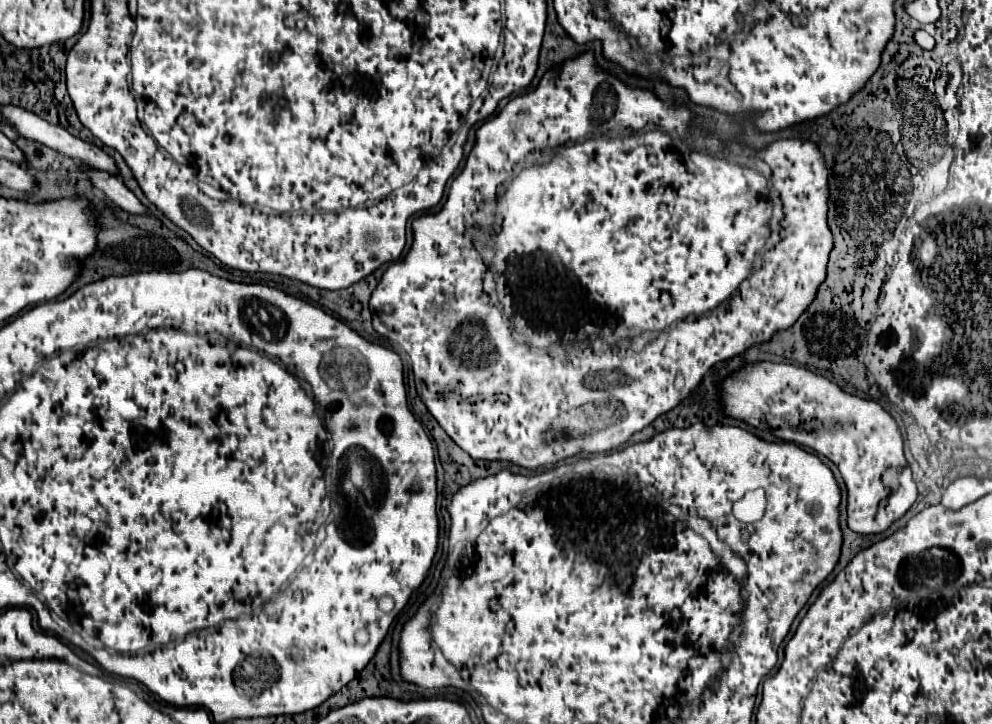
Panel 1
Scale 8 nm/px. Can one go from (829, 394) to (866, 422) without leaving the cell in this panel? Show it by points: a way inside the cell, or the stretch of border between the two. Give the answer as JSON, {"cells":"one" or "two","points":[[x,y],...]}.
{"cells":"one","points":[[848,407]]}

